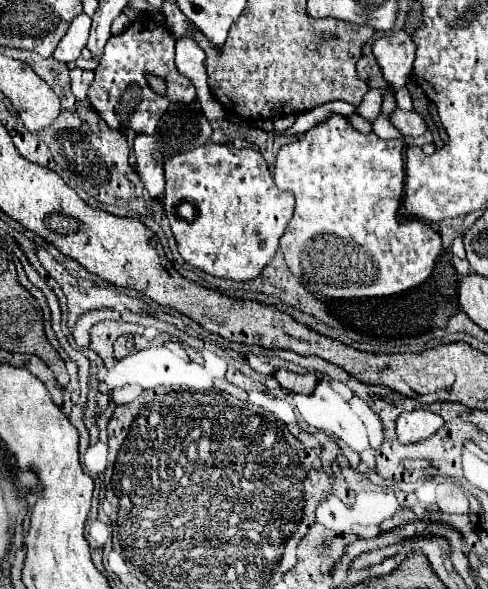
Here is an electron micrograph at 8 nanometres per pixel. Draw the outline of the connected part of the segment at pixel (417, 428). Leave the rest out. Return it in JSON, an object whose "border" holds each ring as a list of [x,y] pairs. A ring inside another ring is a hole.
{"border":[[[411,410],[403,412],[397,418],[397,436],[401,444],[421,442],[435,434],[443,426],[443,418],[439,414],[433,414],[429,410]]]}

